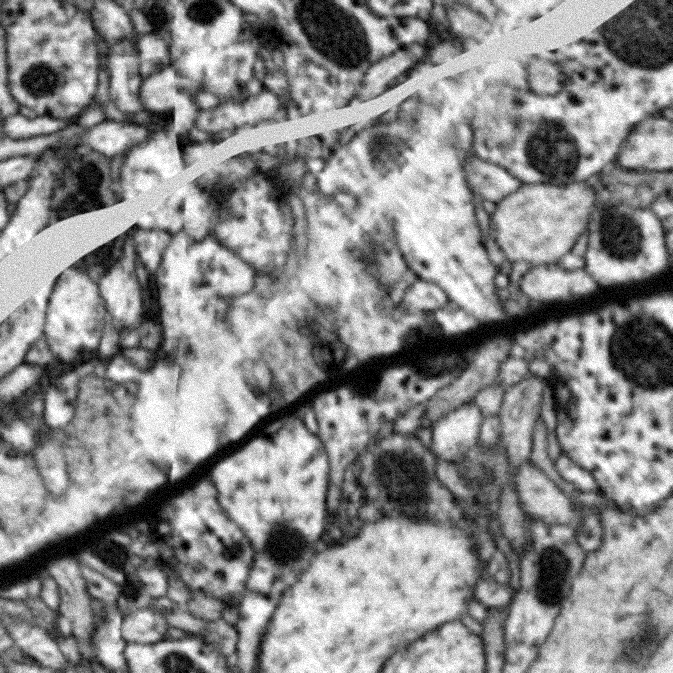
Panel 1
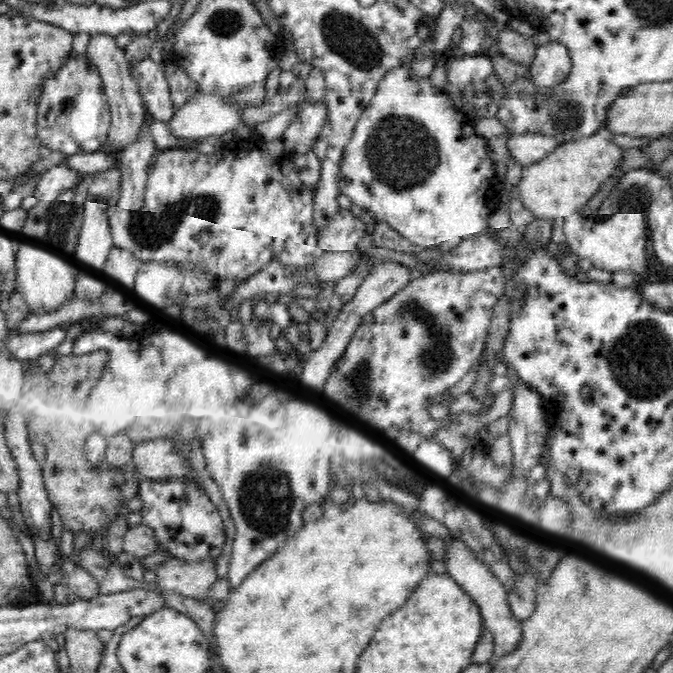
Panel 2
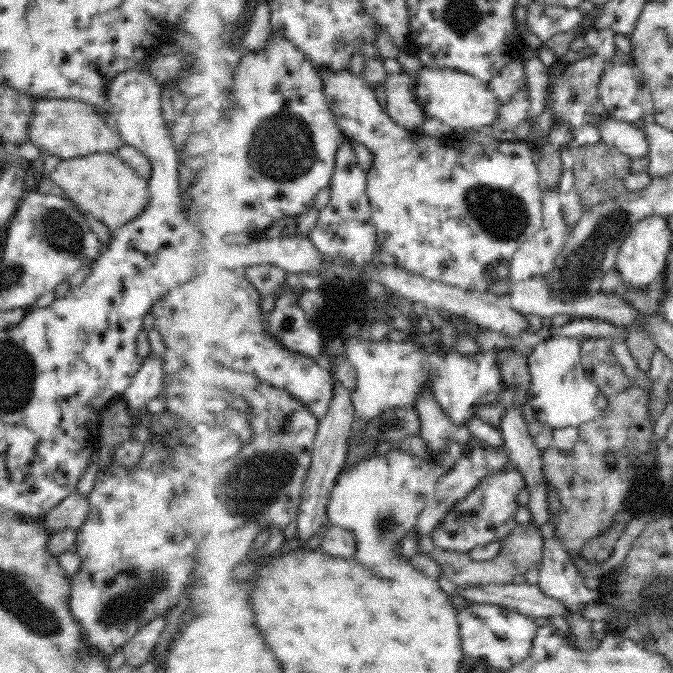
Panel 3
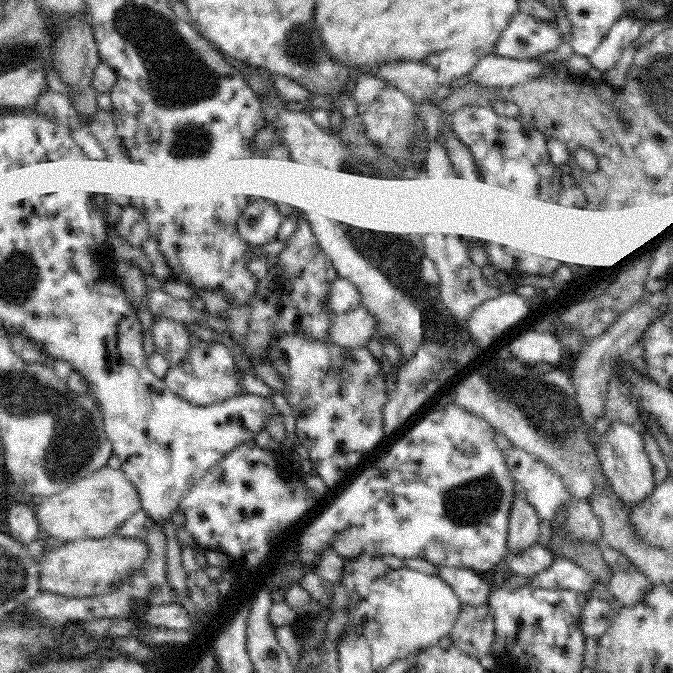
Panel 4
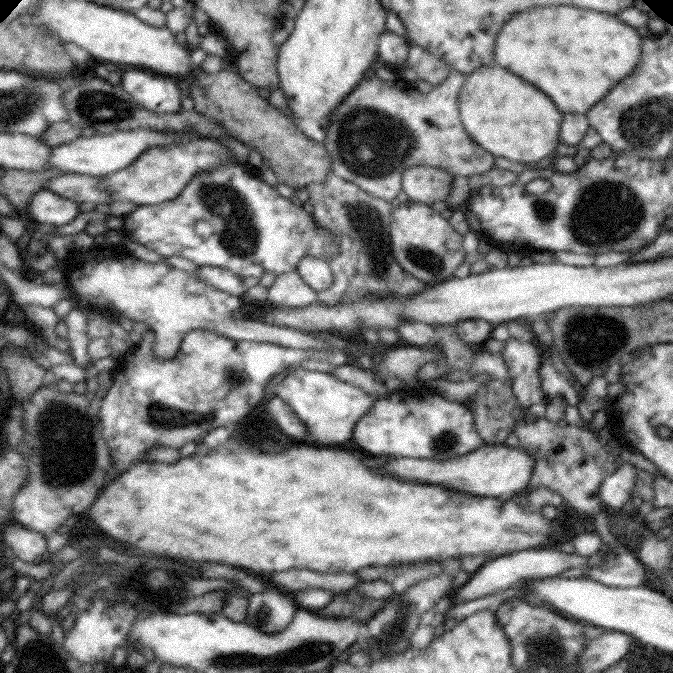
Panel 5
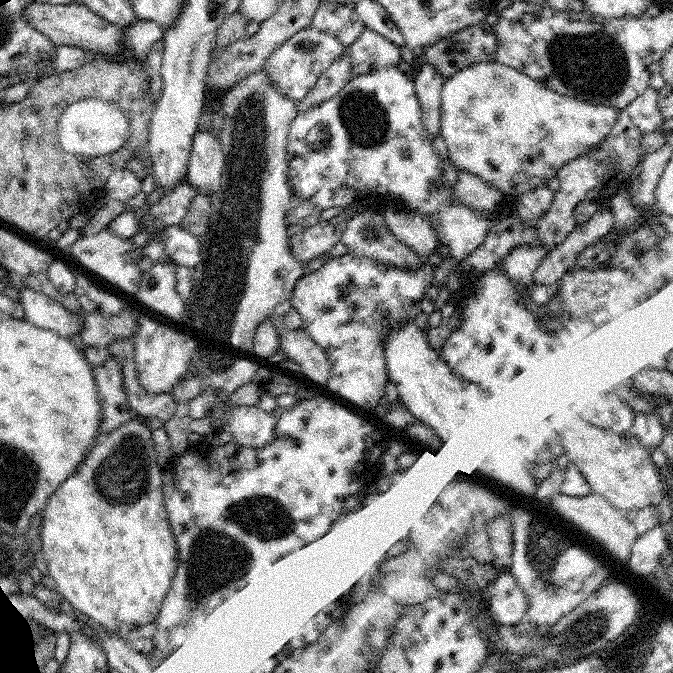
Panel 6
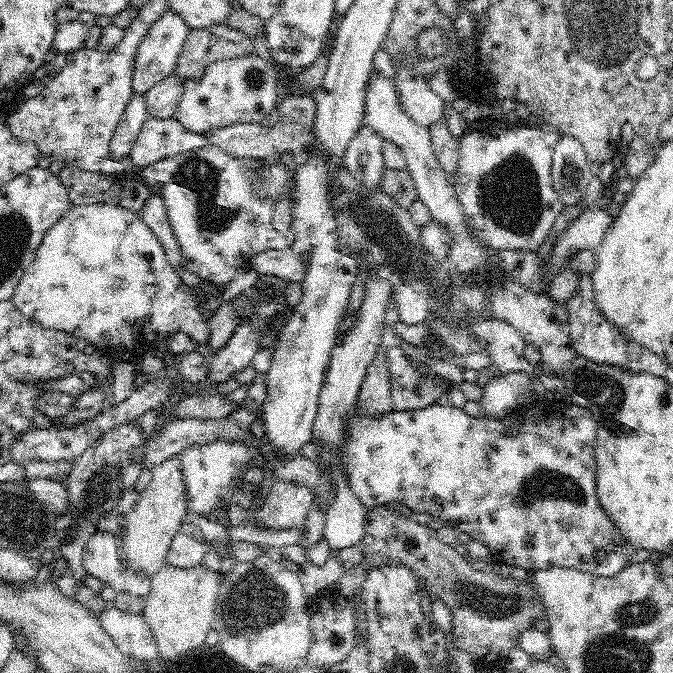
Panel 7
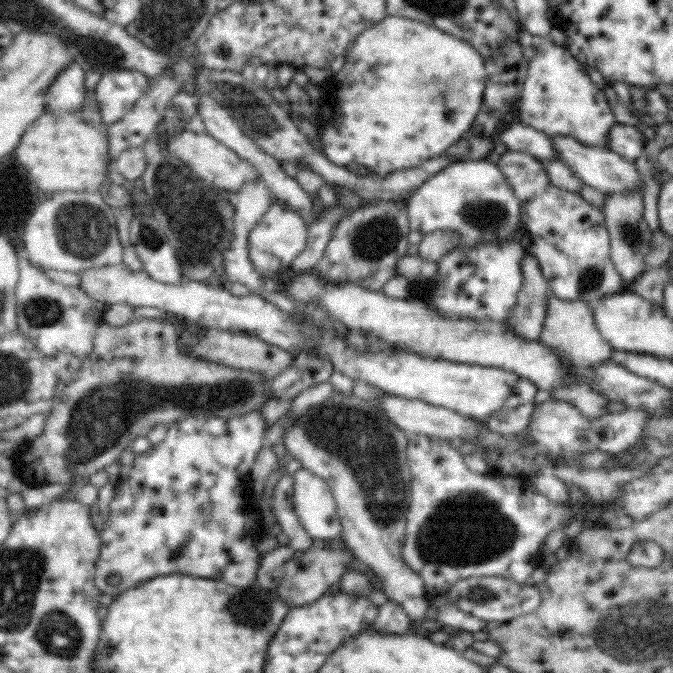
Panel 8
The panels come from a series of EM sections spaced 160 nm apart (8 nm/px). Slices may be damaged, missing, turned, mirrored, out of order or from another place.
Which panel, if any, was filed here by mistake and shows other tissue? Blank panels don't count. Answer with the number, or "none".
5

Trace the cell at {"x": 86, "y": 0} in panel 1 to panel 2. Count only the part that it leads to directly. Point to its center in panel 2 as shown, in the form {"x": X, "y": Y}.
{"x": 126, "y": 112}

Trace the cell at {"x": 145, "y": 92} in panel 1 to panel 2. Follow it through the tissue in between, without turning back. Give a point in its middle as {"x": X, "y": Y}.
{"x": 205, "y": 116}

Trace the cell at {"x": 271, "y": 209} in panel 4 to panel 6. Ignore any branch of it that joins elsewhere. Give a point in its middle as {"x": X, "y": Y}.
{"x": 250, "y": 426}

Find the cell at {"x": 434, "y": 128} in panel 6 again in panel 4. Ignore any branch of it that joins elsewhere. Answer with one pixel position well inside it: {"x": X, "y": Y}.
{"x": 471, "y": 589}

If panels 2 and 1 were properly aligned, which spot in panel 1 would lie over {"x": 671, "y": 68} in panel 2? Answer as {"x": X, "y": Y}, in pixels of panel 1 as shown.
{"x": 658, "y": 109}

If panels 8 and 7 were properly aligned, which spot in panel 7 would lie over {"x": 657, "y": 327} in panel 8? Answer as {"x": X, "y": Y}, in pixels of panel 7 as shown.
{"x": 301, "y": 11}

